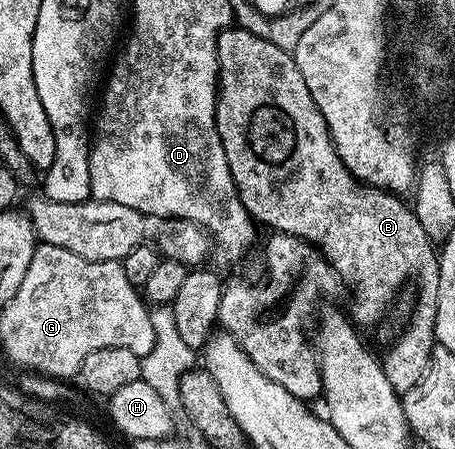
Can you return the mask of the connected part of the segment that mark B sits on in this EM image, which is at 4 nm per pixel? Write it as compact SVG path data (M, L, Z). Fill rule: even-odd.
M238 25L228 27L226 31L219 35L219 85L215 100L215 124L217 125L217 133L223 142L225 157L229 161L231 176L235 182L235 187L239 190L239 200L245 205L247 212L256 224L263 226L264 223L265 226L271 227L267 229L275 233L296 235L319 248L320 253L327 258L327 262L331 264L331 268L334 269L340 280L346 286L348 283L355 290L355 304L352 305L351 311L349 310L349 315L360 328L377 322L386 313L387 306L394 301L395 294L402 289L403 282L407 278L415 279L416 285L419 286L419 296L415 299L415 312L412 313L411 320L408 321L407 328L403 331L403 336L384 355L381 355L383 372L385 377L389 377L389 385L393 385L393 389L400 393L413 389L413 385L417 385L417 381L421 381L421 377L427 371L427 366L431 360L431 351L437 345L435 342L435 322L437 321L437 293L439 292L437 247L433 240L426 235L425 229L421 227L414 210L408 204L406 207L399 200L402 198L398 194L384 191L381 187L368 187L366 182L360 181L348 171L347 166L340 159L334 143L331 142L331 133L327 129L327 122L323 120L322 113L317 109L317 105L309 93L309 85L305 85L305 77L301 77L301 69L297 69L294 54L290 50L278 48L277 45L247 32L245 28Z

